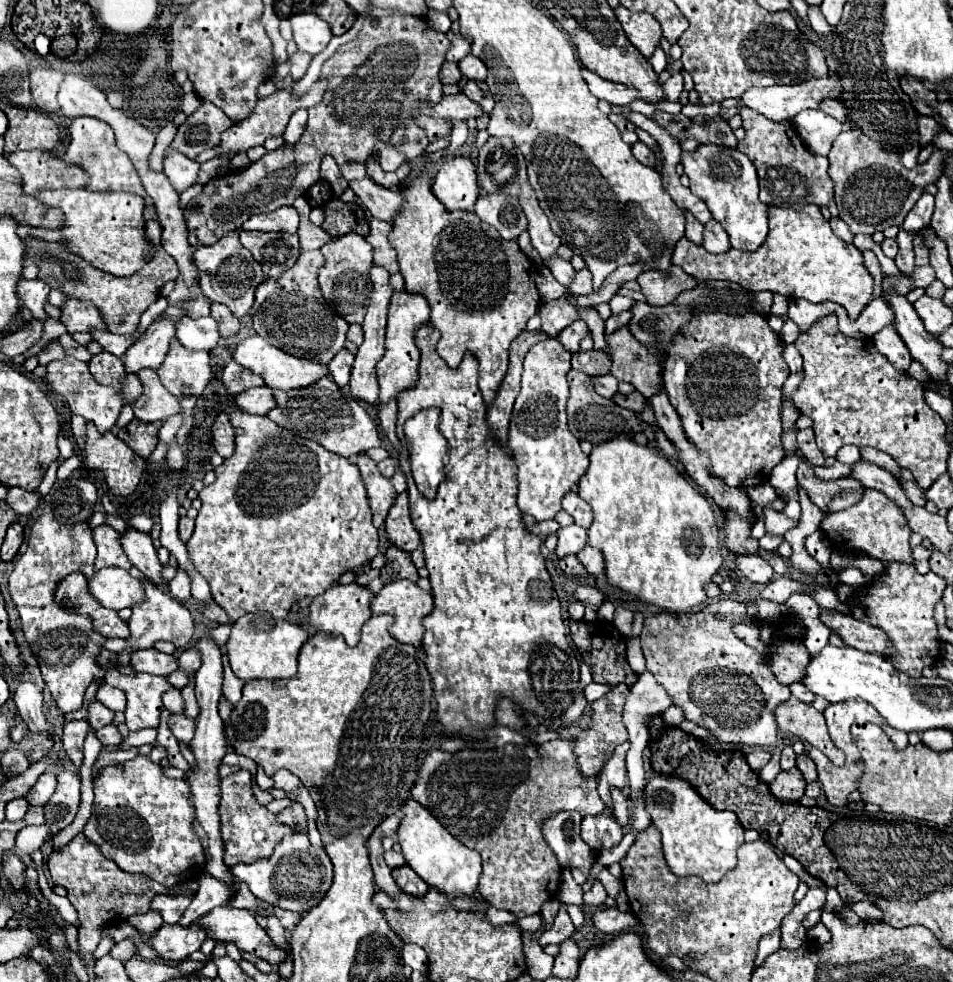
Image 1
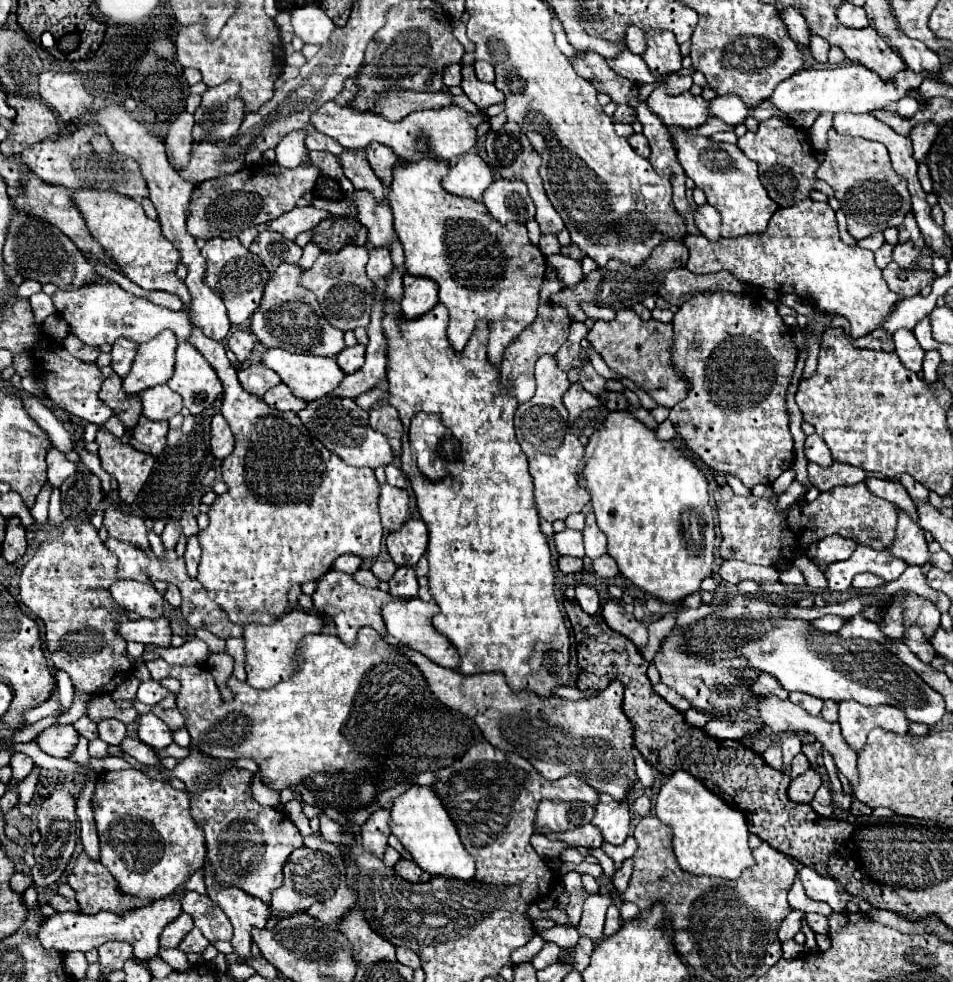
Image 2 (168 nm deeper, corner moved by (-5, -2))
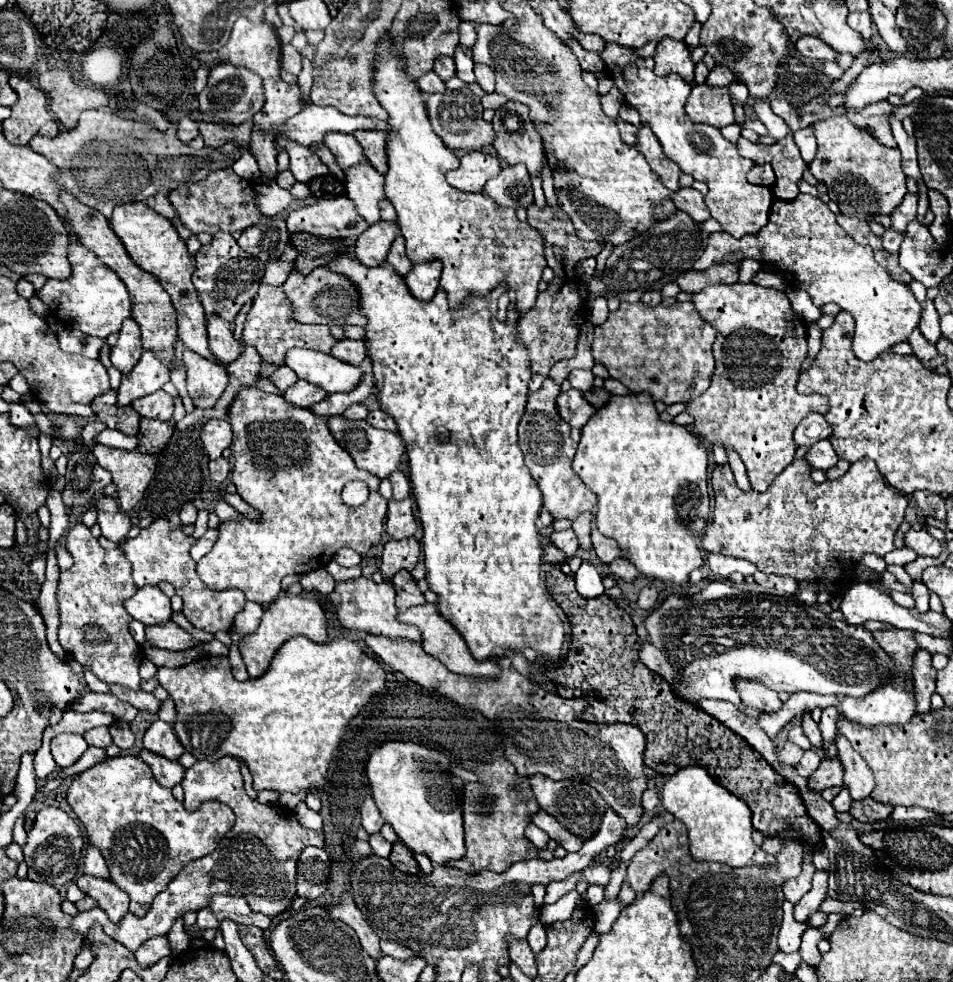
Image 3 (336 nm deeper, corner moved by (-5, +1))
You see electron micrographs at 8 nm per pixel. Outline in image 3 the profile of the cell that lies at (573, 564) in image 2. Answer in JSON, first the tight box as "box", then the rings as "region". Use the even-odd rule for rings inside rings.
{"box":[542,541,566,567],"region":[[[546,541],[544,543],[544,555],[542,555],[550,565],[554,565],[554,567],[560,567],[564,561],[566,561],[566,555],[558,549],[558,547],[554,547],[550,541]]]}

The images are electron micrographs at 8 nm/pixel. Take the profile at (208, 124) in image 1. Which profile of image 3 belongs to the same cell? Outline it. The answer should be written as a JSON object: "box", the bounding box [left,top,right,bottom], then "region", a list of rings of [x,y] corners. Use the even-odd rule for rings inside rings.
{"box":[198,63,266,125],"region":[[[220,63],[210,71],[208,85],[198,97],[202,113],[222,119],[222,121],[228,121],[232,125],[240,125],[240,123],[250,121],[252,115],[262,109],[264,101],[266,101],[264,87],[262,87],[262,81],[258,79],[258,75],[244,69],[244,67],[228,65],[228,63]]]}

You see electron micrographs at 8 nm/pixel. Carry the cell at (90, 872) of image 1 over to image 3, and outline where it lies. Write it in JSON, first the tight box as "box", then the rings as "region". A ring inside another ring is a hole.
{"box":[76,875,130,923],"region":[[[82,875],[82,877],[78,877],[76,885],[86,895],[90,895],[90,897],[94,897],[98,901],[100,909],[104,909],[104,913],[110,917],[110,921],[120,923],[120,919],[128,913],[128,901],[130,899],[112,881],[90,877],[90,875]]]}

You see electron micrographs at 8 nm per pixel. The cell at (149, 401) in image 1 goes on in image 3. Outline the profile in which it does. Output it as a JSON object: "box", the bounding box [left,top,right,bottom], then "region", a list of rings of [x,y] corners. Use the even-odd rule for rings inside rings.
{"box":[132,389,174,419],"region":[[[162,389],[136,399],[132,407],[140,417],[148,417],[148,419],[172,419],[172,411],[174,411],[172,397]]]}

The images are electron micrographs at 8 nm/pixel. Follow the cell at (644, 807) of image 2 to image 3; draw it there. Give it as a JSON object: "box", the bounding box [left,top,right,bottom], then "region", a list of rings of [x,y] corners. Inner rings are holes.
{"box":[642,789,660,811],"region":[[[646,789],[644,795],[642,795],[642,805],[644,805],[644,809],[646,809],[646,811],[652,811],[652,809],[658,807],[658,803],[660,803],[658,793],[656,793],[654,789]]]}

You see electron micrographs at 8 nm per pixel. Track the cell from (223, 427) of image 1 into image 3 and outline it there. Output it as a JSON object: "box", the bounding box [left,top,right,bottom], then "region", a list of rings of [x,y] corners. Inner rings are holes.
{"box":[200,419,232,459],"region":[[[212,419],[202,427],[200,439],[204,443],[204,449],[210,459],[218,459],[226,447],[232,443],[232,429],[228,421]]]}

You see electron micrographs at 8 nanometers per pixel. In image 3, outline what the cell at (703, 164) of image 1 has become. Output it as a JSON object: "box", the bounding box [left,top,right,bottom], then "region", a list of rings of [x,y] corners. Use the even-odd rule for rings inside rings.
{"box":[600,43,772,239],"region":[[[606,43],[600,59],[604,61],[626,103],[640,113],[640,123],[650,127],[652,133],[658,137],[666,157],[674,161],[682,173],[690,173],[696,181],[704,181],[708,185],[708,195],[704,197],[704,201],[712,217],[724,227],[724,231],[736,239],[748,233],[758,233],[760,227],[768,223],[772,193],[768,187],[750,185],[746,181],[746,173],[754,167],[754,163],[740,157],[736,145],[726,141],[720,135],[720,129],[706,123],[694,123],[690,121],[690,117],[686,117],[684,105],[692,85],[688,85],[676,73],[658,77],[654,73],[652,57],[640,57],[636,55],[636,51],[624,45]]]}

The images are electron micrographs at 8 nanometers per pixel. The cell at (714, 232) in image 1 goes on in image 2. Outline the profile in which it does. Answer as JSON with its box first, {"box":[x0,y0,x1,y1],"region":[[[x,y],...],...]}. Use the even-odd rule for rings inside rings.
{"box":[694,204,722,242],"region":[[[704,204],[704,206],[694,210],[694,222],[696,222],[698,230],[708,240],[716,242],[716,240],[722,238],[722,234],[720,234],[720,214],[710,204]]]}

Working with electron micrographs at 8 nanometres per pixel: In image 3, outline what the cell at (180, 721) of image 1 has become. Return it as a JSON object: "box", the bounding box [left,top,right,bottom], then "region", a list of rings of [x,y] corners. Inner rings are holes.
{"box":[110,685,160,713],"region":[[[112,685],[110,693],[122,701],[134,705],[140,711],[158,713],[158,709],[160,709],[160,701],[152,693],[146,693],[146,691],[132,691],[132,689],[122,689],[122,685]]]}

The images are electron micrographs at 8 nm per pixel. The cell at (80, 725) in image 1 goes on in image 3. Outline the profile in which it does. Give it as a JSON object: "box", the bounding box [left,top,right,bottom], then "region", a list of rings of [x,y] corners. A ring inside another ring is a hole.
{"box":[84,845,110,879],"region":[[[92,845],[88,847],[86,857],[84,857],[84,873],[92,875],[92,877],[110,879],[110,873],[108,873],[108,867],[106,867],[106,861],[104,861],[102,853],[96,851],[96,847],[92,847]]]}

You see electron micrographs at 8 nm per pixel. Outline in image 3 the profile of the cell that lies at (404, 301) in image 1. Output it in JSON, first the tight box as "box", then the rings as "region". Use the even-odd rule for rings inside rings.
{"box":[406,261,442,301],"region":[[[426,261],[420,265],[414,265],[412,271],[406,275],[406,285],[410,293],[420,301],[430,301],[434,293],[438,291],[442,265],[440,261]]]}

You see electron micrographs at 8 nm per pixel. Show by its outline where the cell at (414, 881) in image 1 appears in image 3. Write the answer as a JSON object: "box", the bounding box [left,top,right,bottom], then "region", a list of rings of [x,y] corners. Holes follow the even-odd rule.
{"box":[388,841,420,875],"region":[[[396,841],[396,843],[392,845],[392,853],[390,853],[388,861],[390,861],[396,869],[400,869],[402,873],[412,873],[412,875],[416,875],[416,873],[420,871],[420,867],[418,867],[418,863],[416,863],[416,859],[414,859],[414,853],[412,853],[402,841]]]}

